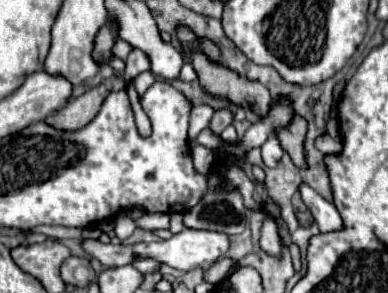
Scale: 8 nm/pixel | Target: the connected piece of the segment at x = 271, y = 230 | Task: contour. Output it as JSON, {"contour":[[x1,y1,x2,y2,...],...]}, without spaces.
{"contour":[[266,218,262,222,262,228,260,228,260,248,266,254,274,256,274,258,278,258,282,254,282,240,278,236,278,226,276,226,276,222,272,218]]}

